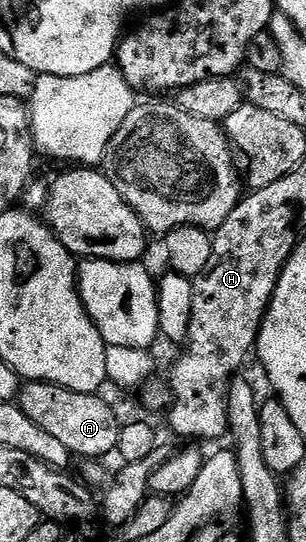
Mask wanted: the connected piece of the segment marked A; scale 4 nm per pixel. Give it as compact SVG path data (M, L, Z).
M30 380L20 385L18 403L22 414L34 422L46 434L58 438L62 446L73 457L104 458L112 456L118 446L118 434L122 427L122 420L116 417L116 412L103 400L103 395L91 392L75 392L66 390L57 384L47 384L41 380Z

